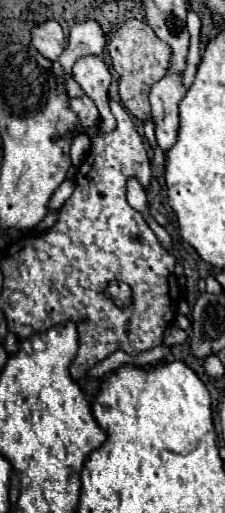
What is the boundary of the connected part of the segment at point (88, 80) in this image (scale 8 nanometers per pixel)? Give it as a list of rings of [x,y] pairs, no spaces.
[[[87,55],[87,57],[81,57],[75,61],[75,65],[71,69],[71,77],[97,103],[101,119],[103,119],[103,127],[99,131],[105,135],[115,125],[115,119],[113,119],[111,109],[107,105],[107,89],[111,83],[111,75],[109,75],[107,65],[99,57]]]

